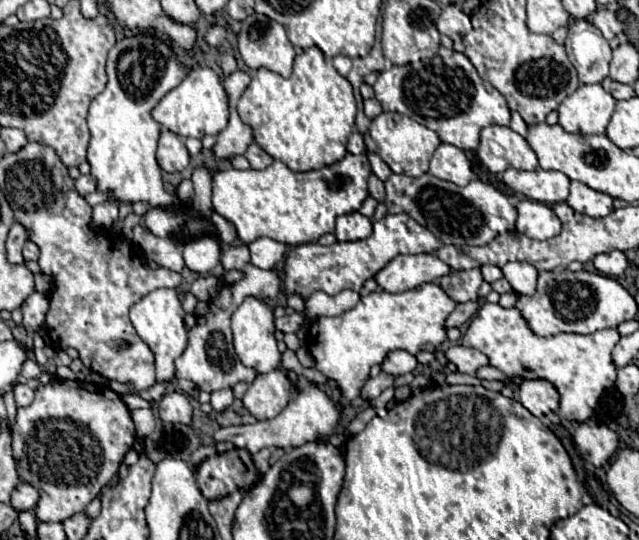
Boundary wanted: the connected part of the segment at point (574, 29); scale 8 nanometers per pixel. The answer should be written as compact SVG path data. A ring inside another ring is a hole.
M575 20L569 24L565 50L579 72L581 84L595 84L607 78L611 48L601 32L589 24L589 20Z

